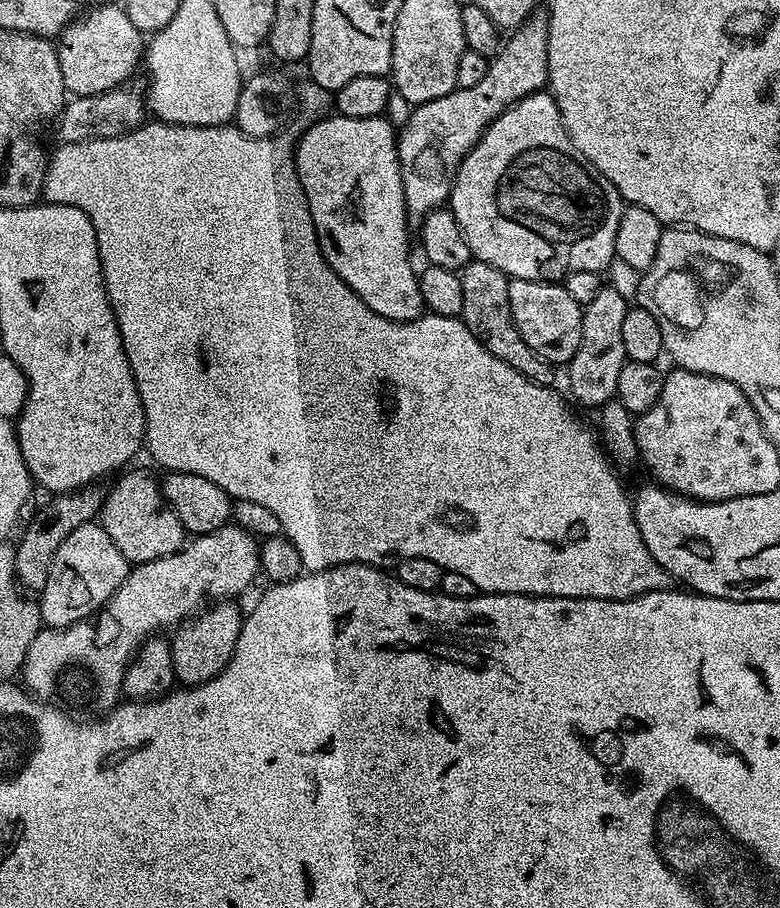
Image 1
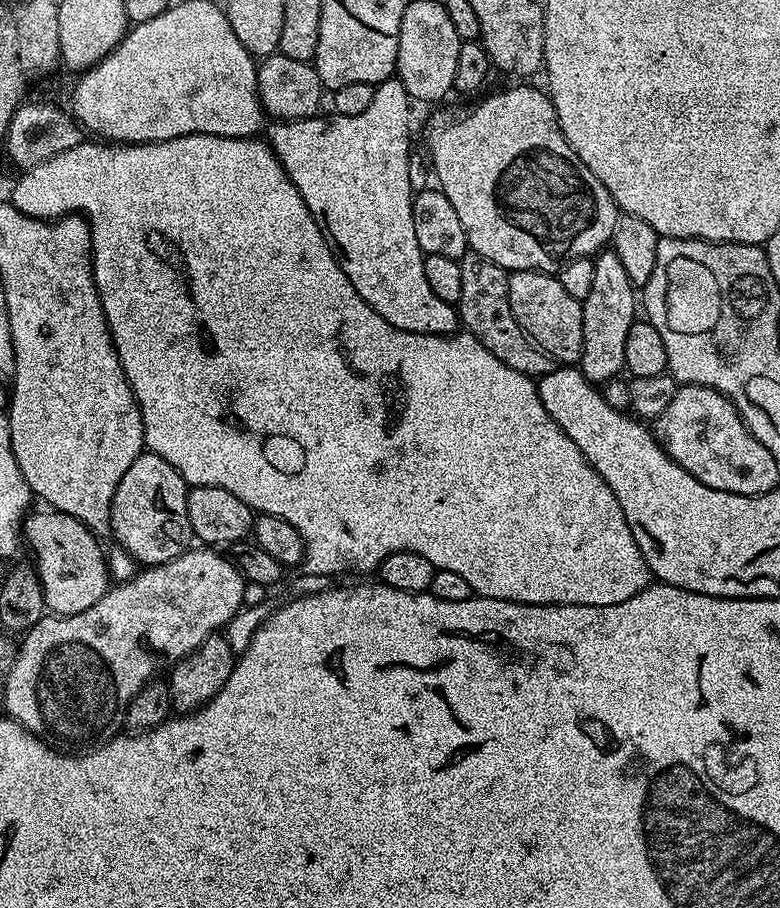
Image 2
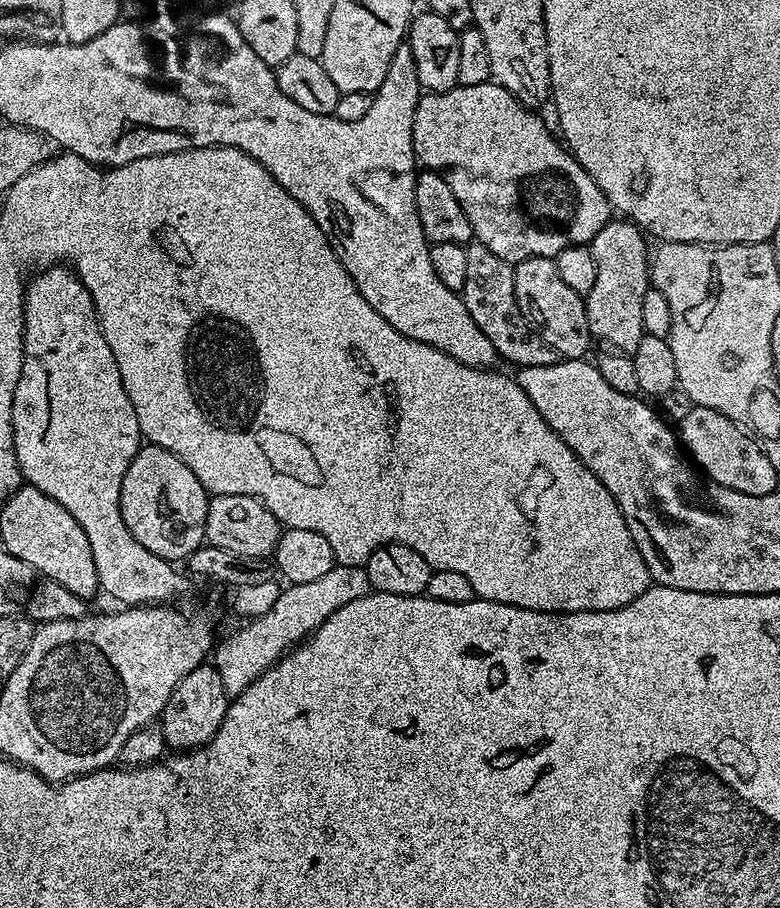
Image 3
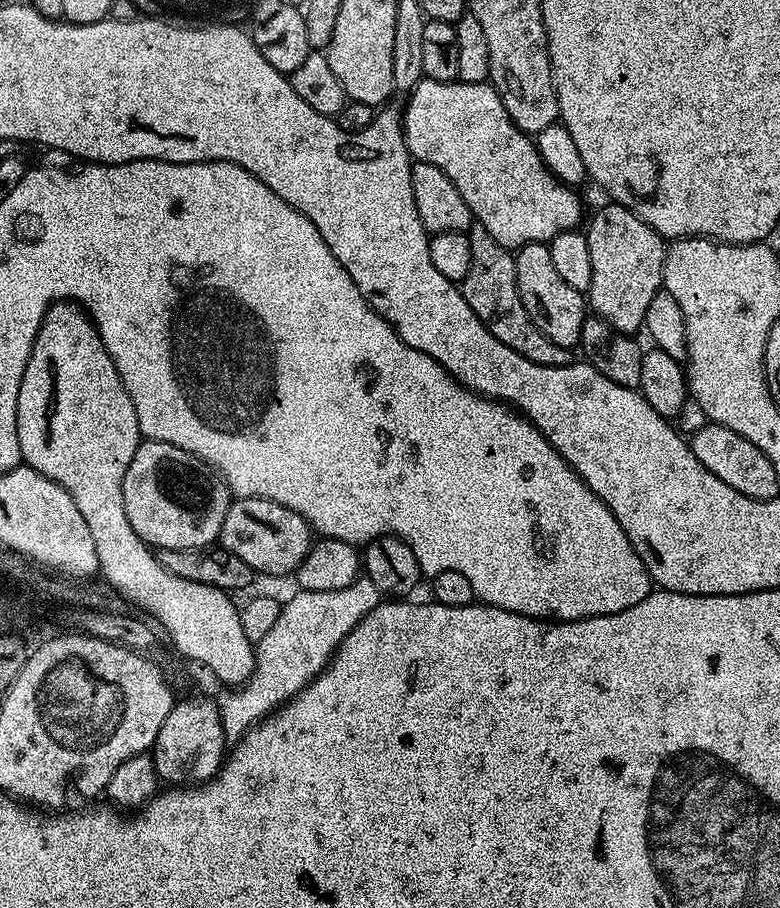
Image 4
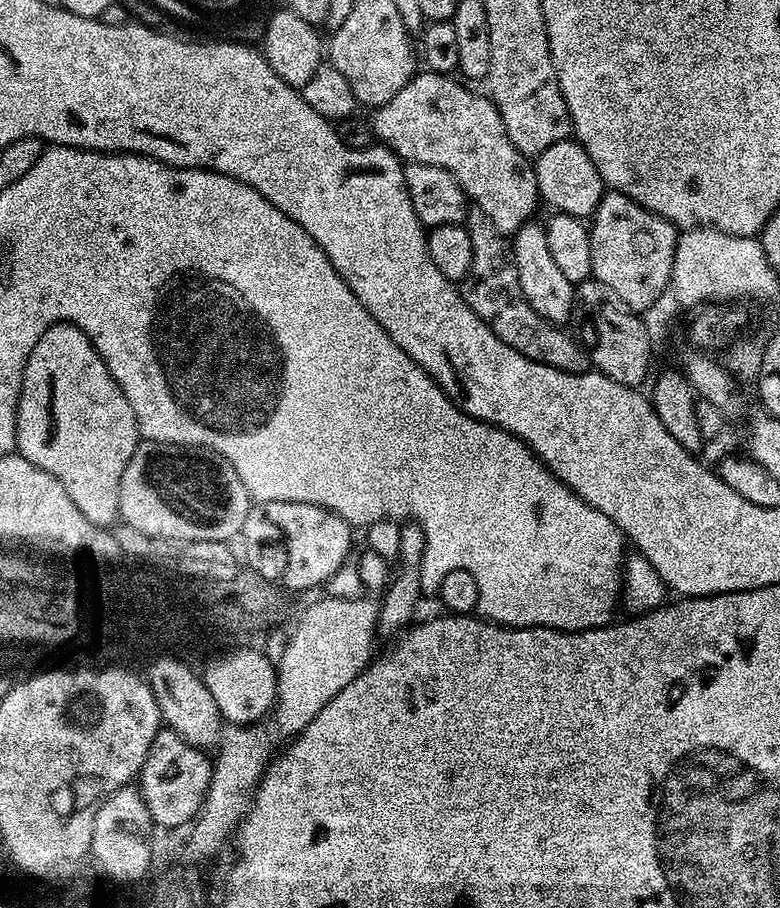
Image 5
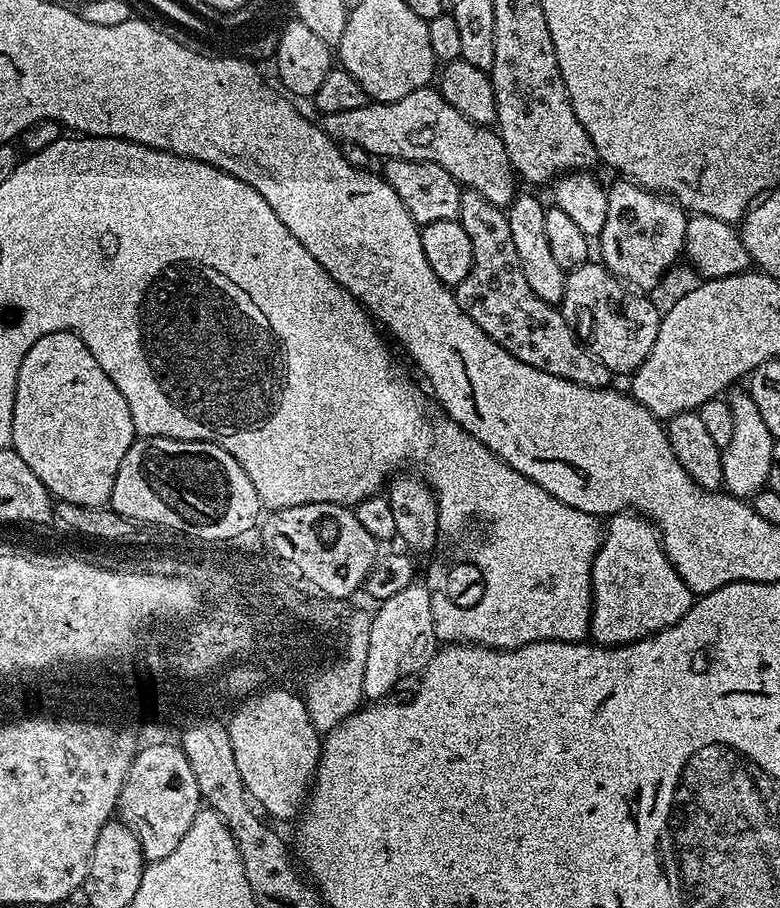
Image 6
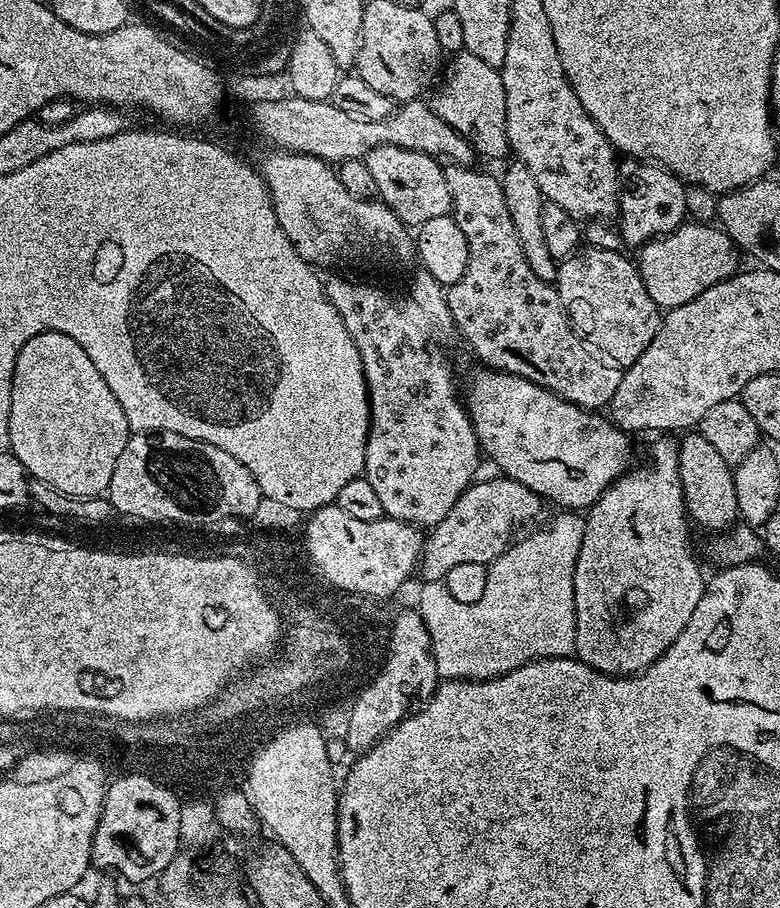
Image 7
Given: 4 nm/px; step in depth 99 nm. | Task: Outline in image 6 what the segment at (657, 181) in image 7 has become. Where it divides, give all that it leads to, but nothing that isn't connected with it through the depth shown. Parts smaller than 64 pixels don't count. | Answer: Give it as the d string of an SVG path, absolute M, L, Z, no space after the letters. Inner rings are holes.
M616 178L606 189L606 224L598 237L599 259L609 272L633 289L658 287L668 267L684 252L689 213L675 200L649 192L627 178Z

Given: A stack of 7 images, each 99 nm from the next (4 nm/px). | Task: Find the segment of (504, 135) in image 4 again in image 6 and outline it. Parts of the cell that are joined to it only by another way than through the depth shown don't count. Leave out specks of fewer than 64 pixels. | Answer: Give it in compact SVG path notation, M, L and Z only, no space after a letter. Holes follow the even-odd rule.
M435 87L414 90L414 94L406 94L406 98L398 98L389 104L369 102L358 106L358 110L342 110L329 112L323 117L324 133L333 140L353 143L366 150L372 158L391 158L394 160L425 160L442 166L465 189L482 194L490 202L507 206L518 194L518 177L512 170L512 164L506 154L506 146L500 141L499 131L491 127L476 124L447 102L443 94Z

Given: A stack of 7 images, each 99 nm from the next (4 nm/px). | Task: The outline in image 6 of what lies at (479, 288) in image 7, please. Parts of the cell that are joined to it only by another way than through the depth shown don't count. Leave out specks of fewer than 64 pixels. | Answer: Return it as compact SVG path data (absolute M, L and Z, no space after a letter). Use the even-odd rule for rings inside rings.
M464 190L459 222L462 230L470 234L470 246L474 246L474 262L470 274L466 274L461 284L455 285L458 306L462 306L462 310L466 310L466 314L470 314L470 318L474 318L474 322L478 322L478 326L482 326L482 330L490 334L490 338L494 338L498 346L502 346L502 350L514 354L518 362L526 362L538 370L546 370L546 374L566 378L587 388L609 387L613 383L614 373L588 349L587 343L578 335L577 329L568 323L557 305L542 302L542 298L538 298L538 294L530 290L526 274L522 274L522 266L518 262L518 253L514 251L514 238L510 238L507 211L501 205L482 198L482 194Z

